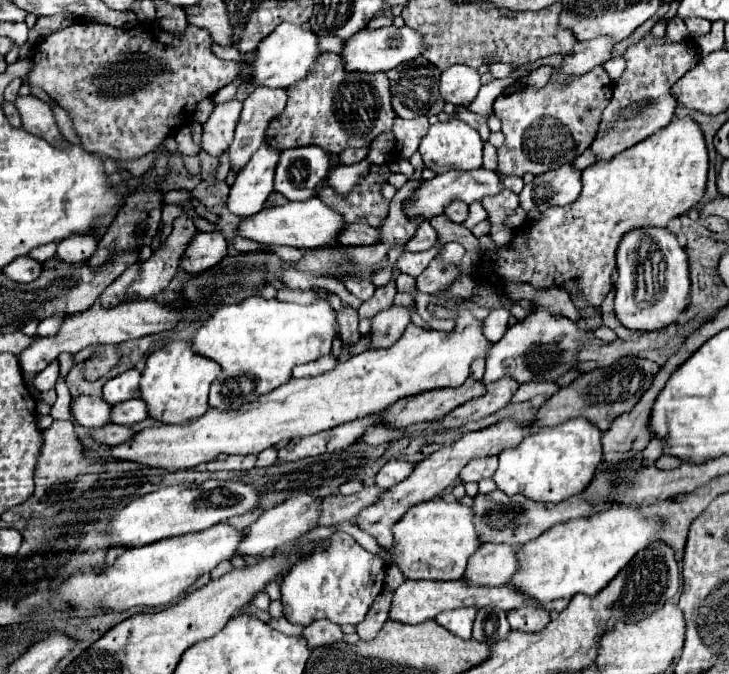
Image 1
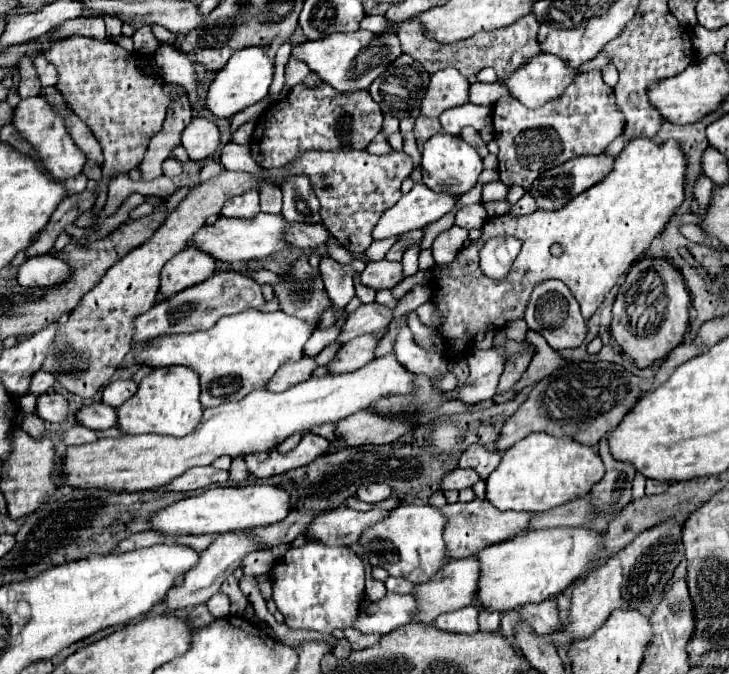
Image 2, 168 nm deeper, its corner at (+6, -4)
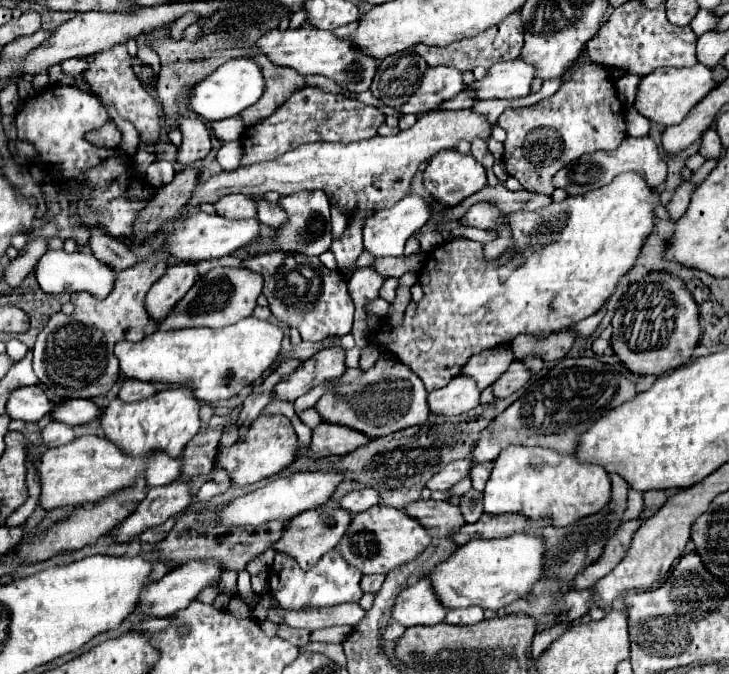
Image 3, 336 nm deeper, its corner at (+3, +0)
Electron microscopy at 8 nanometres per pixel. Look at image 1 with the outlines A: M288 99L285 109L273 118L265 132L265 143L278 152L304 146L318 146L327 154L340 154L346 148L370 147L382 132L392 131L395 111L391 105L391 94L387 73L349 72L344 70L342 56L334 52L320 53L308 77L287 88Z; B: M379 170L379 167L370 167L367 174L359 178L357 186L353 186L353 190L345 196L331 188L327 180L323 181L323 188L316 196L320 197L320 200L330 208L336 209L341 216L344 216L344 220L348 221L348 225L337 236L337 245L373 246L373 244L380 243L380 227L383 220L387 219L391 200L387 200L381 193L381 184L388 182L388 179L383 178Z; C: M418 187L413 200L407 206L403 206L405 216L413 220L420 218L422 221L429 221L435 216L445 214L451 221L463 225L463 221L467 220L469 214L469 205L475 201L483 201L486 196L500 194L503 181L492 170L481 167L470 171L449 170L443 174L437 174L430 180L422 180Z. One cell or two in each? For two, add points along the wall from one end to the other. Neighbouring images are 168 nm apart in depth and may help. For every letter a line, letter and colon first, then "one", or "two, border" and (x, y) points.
A: one
B: two, border (348, 223), (367, 223), (379, 229)
C: two, border (468, 205), (459, 199), (454, 199), (445, 207), (444, 213)

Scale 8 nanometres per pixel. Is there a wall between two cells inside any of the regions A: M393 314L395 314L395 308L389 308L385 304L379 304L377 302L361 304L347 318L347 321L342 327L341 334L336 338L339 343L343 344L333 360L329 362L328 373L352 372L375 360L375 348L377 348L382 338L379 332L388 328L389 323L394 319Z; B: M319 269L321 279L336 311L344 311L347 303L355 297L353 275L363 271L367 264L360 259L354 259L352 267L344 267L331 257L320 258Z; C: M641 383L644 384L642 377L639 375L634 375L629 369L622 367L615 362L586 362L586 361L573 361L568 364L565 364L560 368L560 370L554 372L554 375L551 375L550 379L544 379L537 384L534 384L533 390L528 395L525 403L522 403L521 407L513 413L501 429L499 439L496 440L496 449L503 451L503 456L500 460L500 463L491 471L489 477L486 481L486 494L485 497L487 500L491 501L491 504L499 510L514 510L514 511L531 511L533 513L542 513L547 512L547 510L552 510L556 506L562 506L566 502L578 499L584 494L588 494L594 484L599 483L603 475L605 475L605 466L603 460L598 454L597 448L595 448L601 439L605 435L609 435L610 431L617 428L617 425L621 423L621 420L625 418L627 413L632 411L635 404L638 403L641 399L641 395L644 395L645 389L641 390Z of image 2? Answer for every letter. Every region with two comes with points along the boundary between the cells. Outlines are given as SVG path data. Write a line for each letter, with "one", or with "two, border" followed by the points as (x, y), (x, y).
A: two, border (378, 333), (368, 332), (355, 336), (343, 343)
B: one
C: two, border (594, 447), (580, 443), (569, 435), (556, 436), (544, 431), (535, 431), (503, 451)

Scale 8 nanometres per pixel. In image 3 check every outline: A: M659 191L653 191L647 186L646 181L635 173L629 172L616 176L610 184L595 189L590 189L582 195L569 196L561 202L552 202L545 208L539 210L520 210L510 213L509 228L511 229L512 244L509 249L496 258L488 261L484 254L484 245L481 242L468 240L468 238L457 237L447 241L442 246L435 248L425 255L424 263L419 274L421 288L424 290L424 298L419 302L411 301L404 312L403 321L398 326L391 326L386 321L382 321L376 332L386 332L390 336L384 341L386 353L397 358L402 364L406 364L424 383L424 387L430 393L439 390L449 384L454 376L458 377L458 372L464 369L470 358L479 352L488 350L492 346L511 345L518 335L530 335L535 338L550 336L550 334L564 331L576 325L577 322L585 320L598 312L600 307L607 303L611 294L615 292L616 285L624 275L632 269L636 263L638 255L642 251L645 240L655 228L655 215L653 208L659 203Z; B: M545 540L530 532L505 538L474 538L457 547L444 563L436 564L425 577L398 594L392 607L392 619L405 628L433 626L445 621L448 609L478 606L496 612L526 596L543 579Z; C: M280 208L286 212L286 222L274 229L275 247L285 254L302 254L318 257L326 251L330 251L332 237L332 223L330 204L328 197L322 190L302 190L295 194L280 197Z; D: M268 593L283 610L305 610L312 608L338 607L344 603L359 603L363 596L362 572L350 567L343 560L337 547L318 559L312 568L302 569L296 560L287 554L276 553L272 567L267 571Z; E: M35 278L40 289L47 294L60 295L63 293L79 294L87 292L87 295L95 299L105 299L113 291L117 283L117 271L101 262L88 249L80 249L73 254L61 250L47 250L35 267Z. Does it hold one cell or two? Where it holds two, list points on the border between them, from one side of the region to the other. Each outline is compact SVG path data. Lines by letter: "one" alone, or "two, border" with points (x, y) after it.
A: one
B: two, border (426, 575), (430, 582), (431, 590), (447, 609)
C: one
D: one
E: one

